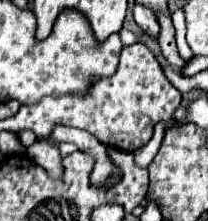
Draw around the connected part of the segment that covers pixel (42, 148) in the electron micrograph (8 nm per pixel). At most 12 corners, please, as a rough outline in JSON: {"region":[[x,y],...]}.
{"region":[[37,140],[27,148],[51,178],[63,178],[61,156],[53,142]]}

